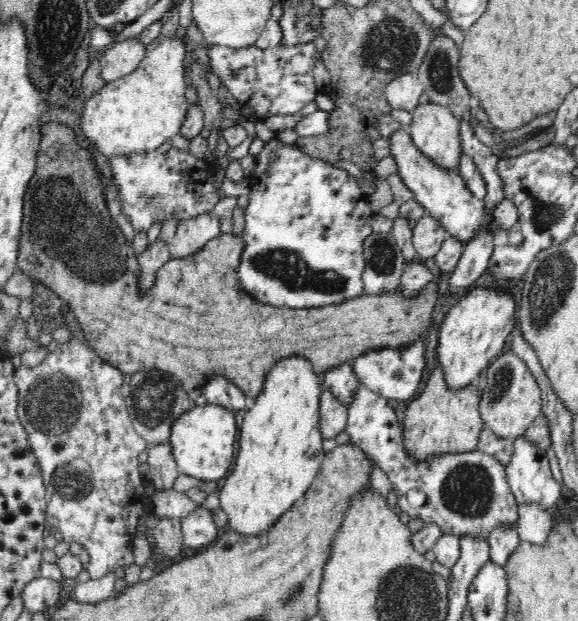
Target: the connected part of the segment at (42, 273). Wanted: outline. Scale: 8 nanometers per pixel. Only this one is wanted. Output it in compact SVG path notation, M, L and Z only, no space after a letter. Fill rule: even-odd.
M42 122L40 126L40 145L37 151L37 161L35 174L29 182L29 188L25 192L24 198L24 217L22 222L21 237L19 241L18 255L16 266L34 282L40 282L51 289L55 296L60 300L63 299L71 312L79 322L84 336L87 340L87 345L91 347L103 360L106 360L110 365L118 368L122 373L135 374L148 369L157 369L169 371L177 377L181 386L186 391L193 391L196 388L205 386L208 378L218 374L230 380L237 388L240 388L247 396L255 397L261 392L265 375L268 370L276 363L276 360L283 359L289 355L303 356L309 359L309 363L313 365L313 371L320 375L326 373L329 369L343 364L345 361L351 361L368 351L377 351L378 349L397 348L414 343L420 336L429 328L431 324L431 316L435 306L439 292L437 290L437 282L432 281L427 284L425 289L422 289L418 296L405 298L401 295L401 288L398 287L393 293L384 293L379 295L359 296L357 299L347 300L337 305L328 305L322 308L307 308L307 309L291 309L286 307L273 307L269 304L256 301L255 298L248 295L238 279L238 266L242 248L245 243L237 236L231 233L221 234L212 240L209 240L205 246L201 247L196 253L184 256L178 259L169 259L156 272L155 284L148 290L147 294L142 294L137 287L139 280L139 261L135 256L135 250L132 244L125 240L116 219L109 214L109 210L105 208L106 199L105 193L105 176L101 174L99 166L95 164L95 158L91 154L91 148L83 148L77 142L77 134L69 125L55 124L55 122Z

